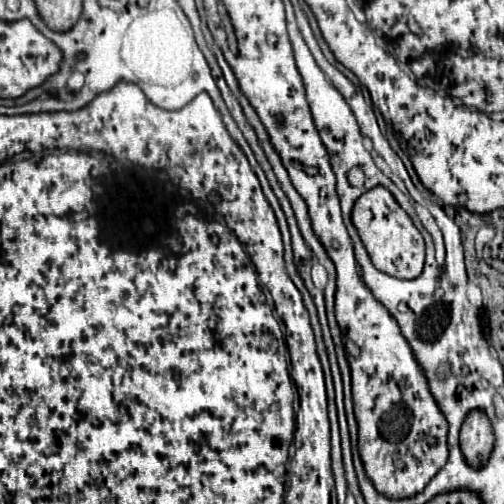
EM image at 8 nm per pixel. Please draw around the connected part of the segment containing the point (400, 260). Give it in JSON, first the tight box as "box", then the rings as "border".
{"box":[352,185,424,279],"border":[[[378,185],[360,195],[360,199],[354,203],[352,209],[352,223],[358,229],[358,235],[378,271],[398,279],[416,279],[422,273],[424,239],[420,231],[414,227],[412,219],[396,203],[394,195],[386,187]]]}

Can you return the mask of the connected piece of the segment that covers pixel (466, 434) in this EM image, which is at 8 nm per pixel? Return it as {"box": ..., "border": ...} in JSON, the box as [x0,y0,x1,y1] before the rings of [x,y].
{"box":[460,411,494,469],"border":[[[470,411],[462,429],[460,429],[460,449],[464,459],[480,469],[490,459],[494,447],[492,425],[482,411]]]}

